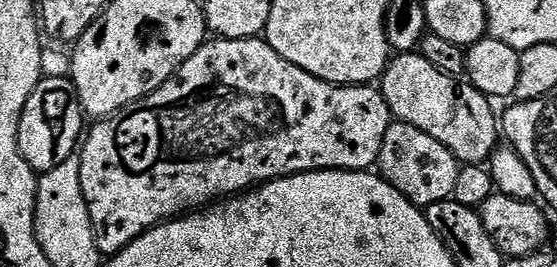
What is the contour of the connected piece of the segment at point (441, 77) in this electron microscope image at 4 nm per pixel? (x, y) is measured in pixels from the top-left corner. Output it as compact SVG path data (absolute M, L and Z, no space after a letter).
M419 52L411 54L396 54L388 63L382 77L378 82L378 89L384 95L388 105L389 115L397 122L405 122L422 132L426 136L434 136L438 144L442 144L457 162L470 166L478 166L487 163L492 154L498 149L498 143L502 138L502 130L498 125L498 114L492 111L493 103L482 92L468 85L467 81L451 78L438 68L430 64Z

